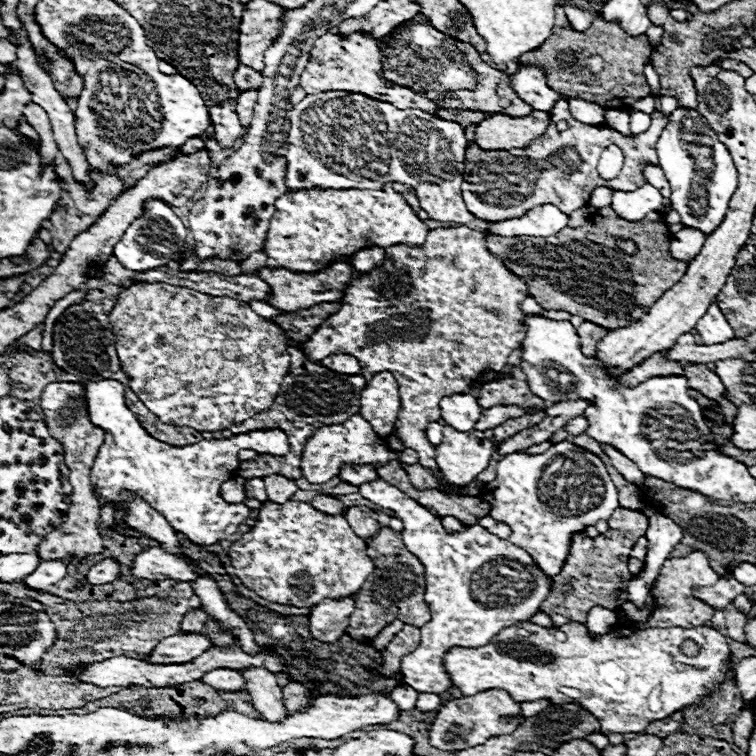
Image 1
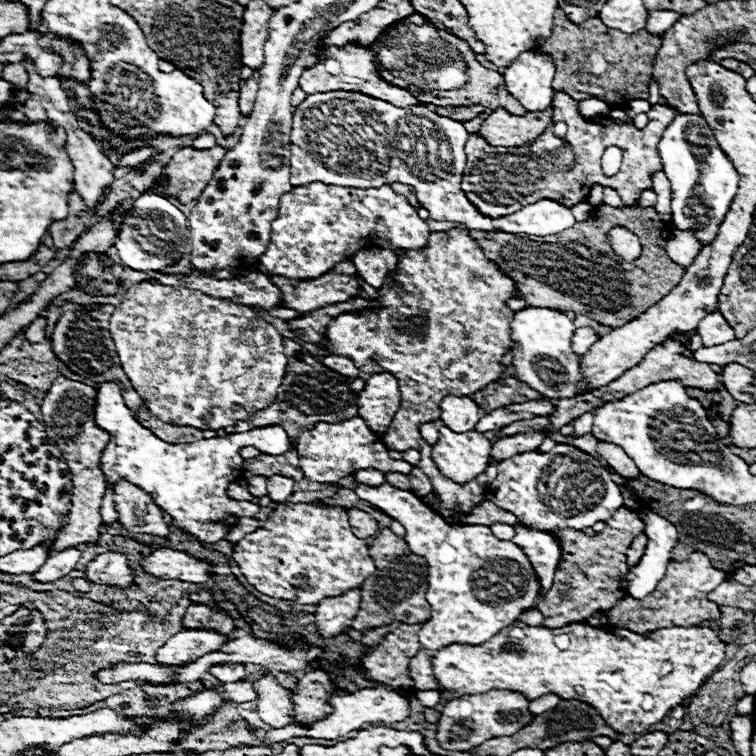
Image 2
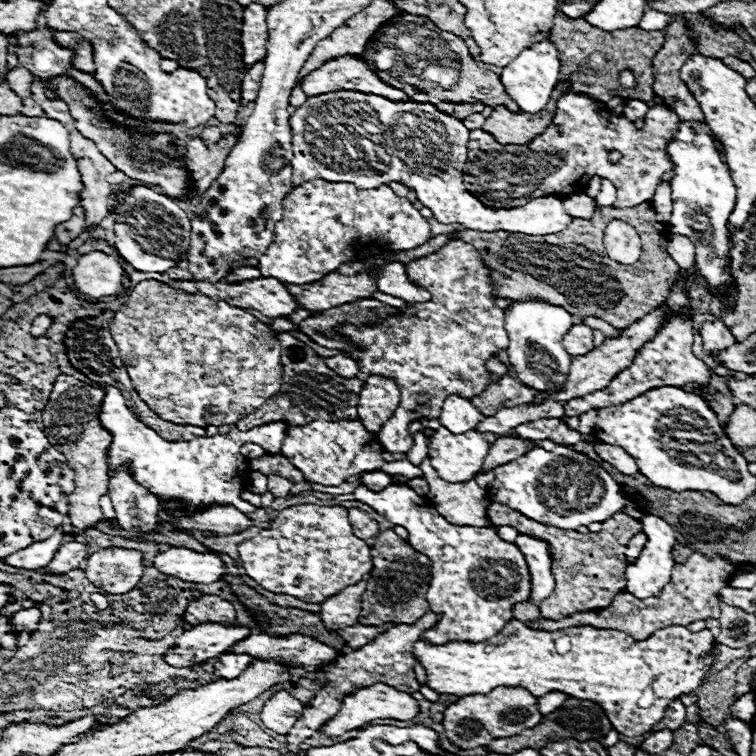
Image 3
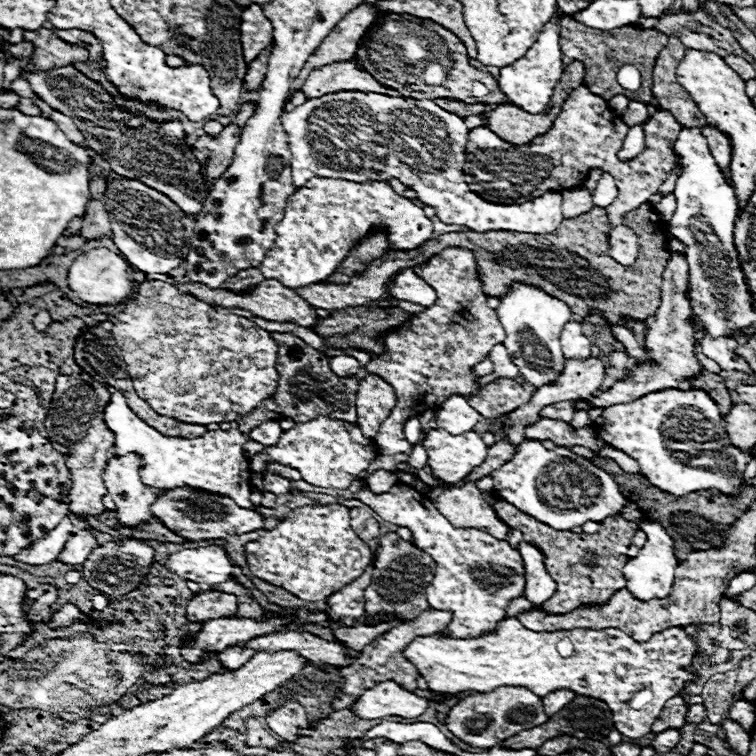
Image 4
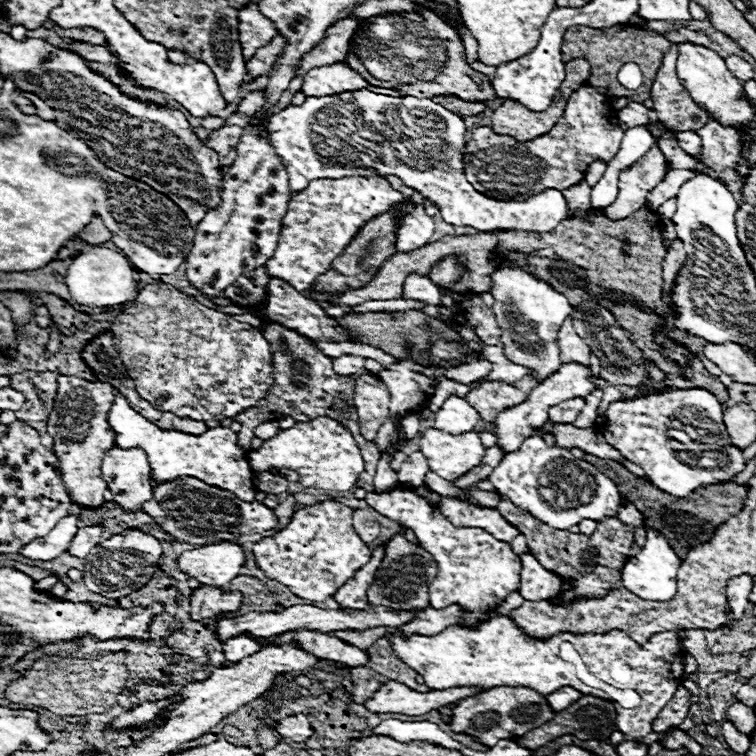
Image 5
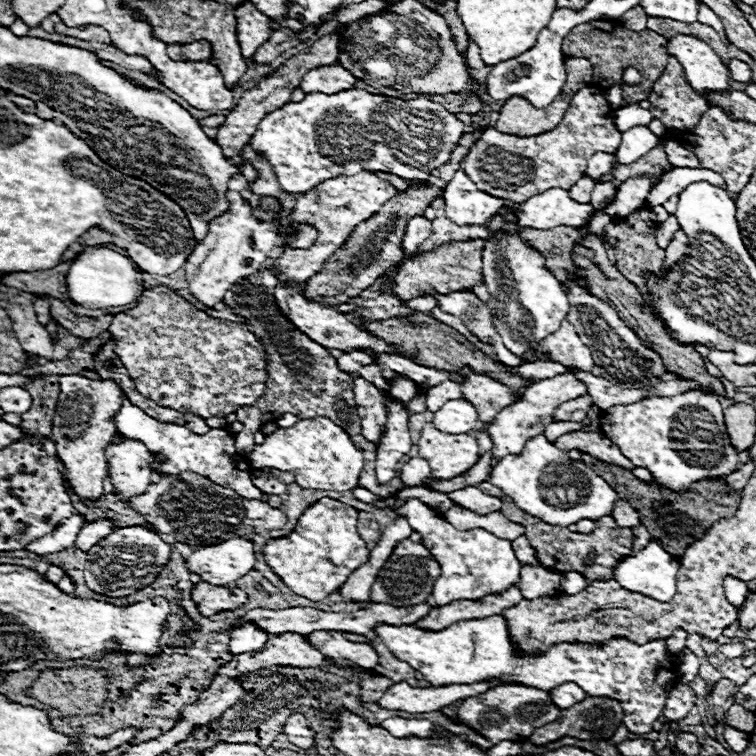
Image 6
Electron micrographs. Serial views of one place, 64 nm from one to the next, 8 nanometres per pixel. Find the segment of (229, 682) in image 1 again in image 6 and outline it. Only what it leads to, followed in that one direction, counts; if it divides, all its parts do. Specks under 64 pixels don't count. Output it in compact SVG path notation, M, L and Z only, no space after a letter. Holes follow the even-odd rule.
M246 622L244 626L236 626L236 630L232 630L230 652L234 656L242 652L254 652L254 650L260 650L266 642L268 642L268 632L260 630L252 622Z

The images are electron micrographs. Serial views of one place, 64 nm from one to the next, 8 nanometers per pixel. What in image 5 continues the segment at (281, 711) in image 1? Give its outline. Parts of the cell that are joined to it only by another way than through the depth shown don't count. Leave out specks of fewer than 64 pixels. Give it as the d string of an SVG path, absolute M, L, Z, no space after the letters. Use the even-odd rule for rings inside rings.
M304 714L284 718L282 722L278 722L276 732L280 736L284 736L286 740L290 740L290 742L304 742L304 740L308 740L312 736L312 728L310 728Z

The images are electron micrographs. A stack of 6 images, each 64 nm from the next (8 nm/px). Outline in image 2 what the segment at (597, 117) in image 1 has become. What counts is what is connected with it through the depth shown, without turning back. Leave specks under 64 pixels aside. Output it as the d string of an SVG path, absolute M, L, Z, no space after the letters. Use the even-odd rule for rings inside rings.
M597 98L582 100L578 104L578 109L584 118L595 118L598 116L608 116L611 108L605 102Z

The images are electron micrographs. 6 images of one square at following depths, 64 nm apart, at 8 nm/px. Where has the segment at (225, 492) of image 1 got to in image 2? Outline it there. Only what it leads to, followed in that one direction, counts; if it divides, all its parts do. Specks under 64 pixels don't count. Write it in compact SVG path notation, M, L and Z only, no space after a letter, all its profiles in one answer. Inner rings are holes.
M241 481L234 482L228 486L228 496L235 500L249 501L254 504L258 504L259 502L258 498L253 497L248 492L247 484Z

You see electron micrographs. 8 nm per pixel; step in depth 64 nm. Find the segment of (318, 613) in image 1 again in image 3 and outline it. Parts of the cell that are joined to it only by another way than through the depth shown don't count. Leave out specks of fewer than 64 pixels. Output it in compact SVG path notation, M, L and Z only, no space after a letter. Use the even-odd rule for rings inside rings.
M366 574L356 586L348 586L340 594L334 594L332 598L326 598L322 602L320 620L328 630L340 630L358 624L358 616L362 610L362 594L368 578L370 574Z

